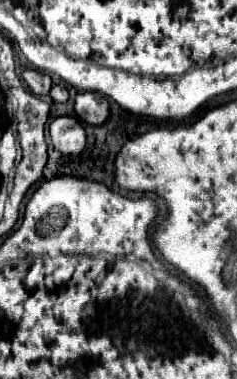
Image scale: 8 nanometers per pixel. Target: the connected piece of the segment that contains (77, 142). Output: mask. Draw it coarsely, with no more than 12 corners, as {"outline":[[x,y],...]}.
{"outline":[[58,116],[50,122],[52,146],[70,156],[86,148],[78,118]]}

